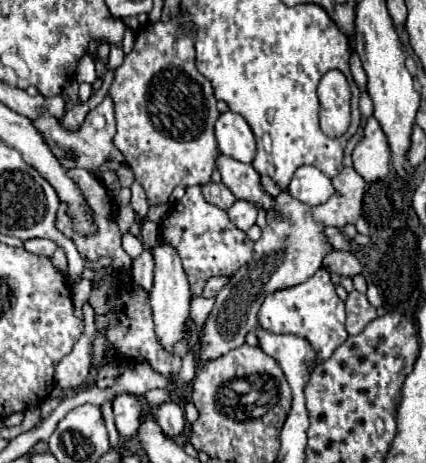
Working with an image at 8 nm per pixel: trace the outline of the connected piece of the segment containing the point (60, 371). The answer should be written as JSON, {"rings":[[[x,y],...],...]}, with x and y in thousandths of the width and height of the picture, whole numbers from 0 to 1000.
{"rings":[[[195,657],[190,670],[200,687],[200,726],[171,747],[171,756],[129,795],[129,821],[153,842],[200,825],[214,799],[214,734],[223,721],[223,683],[209,657]]]}

